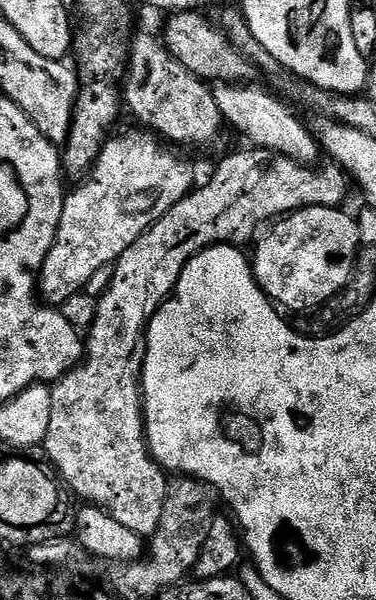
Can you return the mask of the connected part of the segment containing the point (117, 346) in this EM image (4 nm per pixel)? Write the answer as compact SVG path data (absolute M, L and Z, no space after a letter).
M247 146L244 152L231 152L220 162L219 169L212 174L211 181L204 188L202 186L196 187L184 200L177 202L177 206L169 209L153 227L149 228L145 234L141 234L141 238L137 238L137 242L133 242L133 246L129 246L129 250L125 250L125 254L121 254L119 260L115 261L111 282L107 288L102 289L100 296L103 297L100 298L99 305L95 308L95 317L91 320L91 333L86 333L85 336L85 355L83 359L80 360L79 365L73 371L65 373L63 377L56 380L51 388L49 430L47 431L47 439L41 445L43 451L46 452L47 456L57 466L57 470L63 475L63 481L66 482L68 488L78 499L80 496L83 502L88 505L104 508L109 514L113 514L113 518L117 518L117 522L121 522L121 526L129 526L129 530L133 530L141 537L150 538L155 535L165 510L169 476L164 469L160 468L159 463L151 457L151 447L147 445L147 425L143 419L143 363L147 353L147 328L151 325L155 312L167 301L167 297L174 293L185 266L197 253L203 252L206 248L213 248L217 244L247 246L247 243L249 243L248 245L250 245L256 239L255 231L262 224L264 226L270 225L282 217L291 215L292 212L300 212L306 208L337 208L346 205L347 184L349 188L347 173L334 162L325 164L315 167L299 164L285 154L277 154L268 148L256 148L254 146Z

